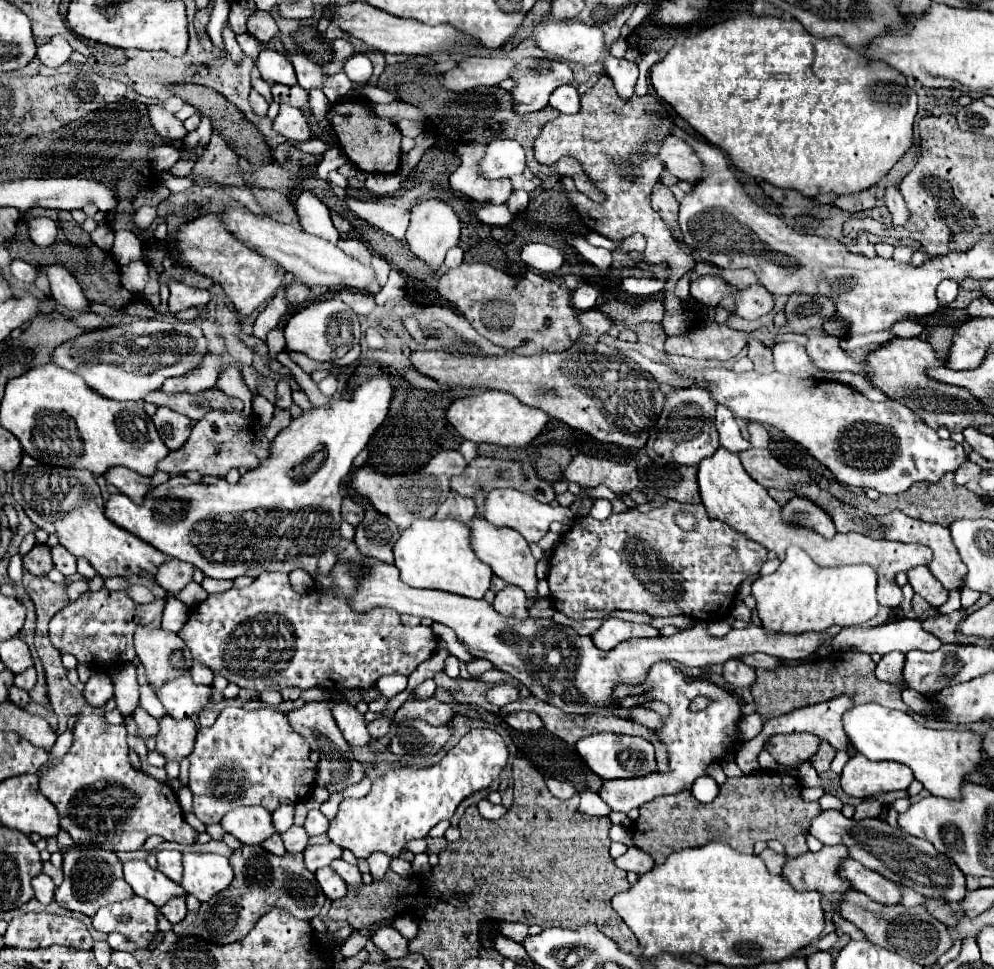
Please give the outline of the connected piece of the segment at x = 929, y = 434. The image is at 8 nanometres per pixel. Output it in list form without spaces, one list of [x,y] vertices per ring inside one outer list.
[[[687,368],[679,372],[691,374],[697,380],[711,382],[713,384],[713,388],[709,388],[711,396],[717,400],[717,404],[723,404],[735,416],[749,422],[755,420],[761,424],[775,426],[787,438],[799,442],[803,448],[809,450],[813,458],[825,464],[835,474],[835,478],[845,486],[875,488],[881,494],[899,494],[899,492],[905,492],[915,482],[935,484],[941,480],[943,474],[957,472],[969,460],[961,444],[953,440],[941,440],[937,432],[929,428],[925,422],[921,422],[919,416],[907,406],[899,404],[897,400],[871,402],[861,392],[841,382],[815,380],[815,378],[799,380],[799,378],[787,378],[785,374],[779,374],[779,372],[773,372],[769,376],[759,376],[755,372],[735,374],[733,370],[725,370],[725,368],[711,368],[711,370]]]

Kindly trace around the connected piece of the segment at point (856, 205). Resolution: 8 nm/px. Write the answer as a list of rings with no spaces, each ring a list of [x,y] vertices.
[[[863,190],[855,196],[839,196],[833,206],[845,210],[845,212],[861,212],[861,210],[867,210],[867,208],[875,208],[879,202],[875,200],[875,196],[869,192],[869,190]]]

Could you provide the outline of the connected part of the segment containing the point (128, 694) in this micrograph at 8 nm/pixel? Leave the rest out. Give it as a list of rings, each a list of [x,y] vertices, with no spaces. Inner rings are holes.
[[[125,664],[119,668],[113,678],[113,698],[117,702],[117,710],[123,718],[131,716],[139,706],[139,684],[137,684],[137,668],[133,664]]]

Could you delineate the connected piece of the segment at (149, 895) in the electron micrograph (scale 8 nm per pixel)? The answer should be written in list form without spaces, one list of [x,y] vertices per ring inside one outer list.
[[[143,860],[125,862],[125,880],[127,880],[127,884],[133,888],[133,892],[137,896],[147,898],[155,906],[163,906],[171,898],[177,898],[177,896],[185,896],[187,894],[177,882],[169,880],[159,870],[153,870]]]

